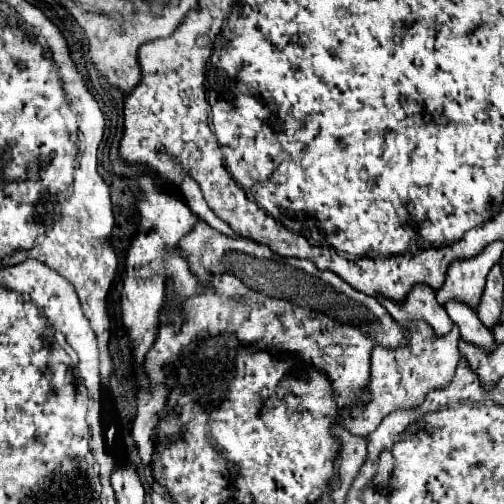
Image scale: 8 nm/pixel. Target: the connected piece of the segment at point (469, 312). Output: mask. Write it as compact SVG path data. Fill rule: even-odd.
M452 299L444 305L444 309L450 315L450 319L460 327L460 335L464 341L476 343L478 347L492 347L494 345L492 331L480 321L478 313L470 305L466 305L464 301Z

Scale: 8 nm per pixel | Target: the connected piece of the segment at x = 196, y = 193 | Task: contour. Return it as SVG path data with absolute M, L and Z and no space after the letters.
M184 177L182 183L180 183L180 193L182 193L182 197L186 199L188 207L190 207L200 219L204 219L212 229L216 229L216 231L220 231L220 233L224 233L224 235L228 235L228 237L240 237L240 233L232 231L232 227L230 227L224 219L220 221L220 217L216 217L216 213L208 207L208 203L206 203L206 199L202 197L202 191L200 191L200 187L196 185L196 181Z

